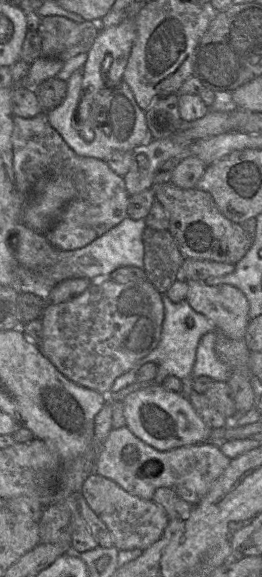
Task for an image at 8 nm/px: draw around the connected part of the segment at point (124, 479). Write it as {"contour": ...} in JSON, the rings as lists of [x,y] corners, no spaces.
{"contour":[[[124,426],[112,429],[99,447],[94,472],[142,499],[153,500],[155,491],[165,487],[173,490],[184,501],[196,505],[225,471],[230,461],[231,459],[221,452],[219,445],[212,442],[160,451]]]}

